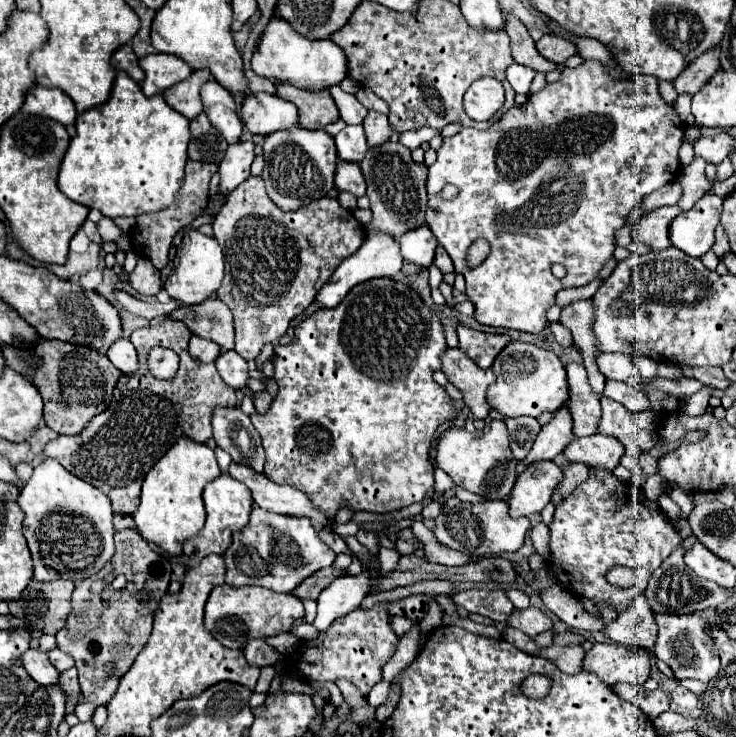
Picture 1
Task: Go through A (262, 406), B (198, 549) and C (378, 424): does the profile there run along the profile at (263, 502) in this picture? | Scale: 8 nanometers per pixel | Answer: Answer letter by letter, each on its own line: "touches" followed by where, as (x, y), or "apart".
A: apart
B: touches (244, 485)
C: touches (302, 491)

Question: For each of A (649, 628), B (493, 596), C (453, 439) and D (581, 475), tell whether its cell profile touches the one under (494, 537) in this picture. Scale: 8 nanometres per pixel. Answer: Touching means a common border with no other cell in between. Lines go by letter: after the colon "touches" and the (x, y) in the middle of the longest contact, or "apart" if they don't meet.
A: apart
B: apart
C: touches (497, 498)
D: apart

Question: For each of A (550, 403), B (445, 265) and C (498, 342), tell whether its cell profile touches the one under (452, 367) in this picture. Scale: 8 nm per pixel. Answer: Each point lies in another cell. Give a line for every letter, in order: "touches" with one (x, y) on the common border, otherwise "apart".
A: touches (491, 386)
B: apart
C: touches (472, 359)

